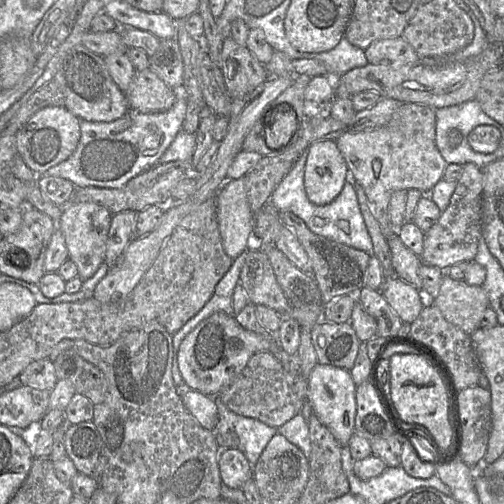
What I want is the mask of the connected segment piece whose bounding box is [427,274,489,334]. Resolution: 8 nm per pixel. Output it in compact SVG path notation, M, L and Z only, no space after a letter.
M446 274L437 296L427 300L439 308L448 322L467 334L480 327L483 314L489 307L489 298L482 286L472 286Z

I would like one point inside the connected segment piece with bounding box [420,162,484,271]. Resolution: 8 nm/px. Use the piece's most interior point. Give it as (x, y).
(454, 238)

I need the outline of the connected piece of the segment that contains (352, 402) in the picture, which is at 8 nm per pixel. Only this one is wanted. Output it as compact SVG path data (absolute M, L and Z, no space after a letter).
M317 363L308 377L307 401L319 421L341 445L348 444L355 433L356 388L349 370L332 365Z

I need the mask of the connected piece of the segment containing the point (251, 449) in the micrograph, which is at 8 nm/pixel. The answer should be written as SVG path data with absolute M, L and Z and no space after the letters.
M219 395L212 397L218 411L218 423L214 430L219 432L235 432L239 449L254 467L262 451L277 433L277 428L250 417L238 415L231 411Z

